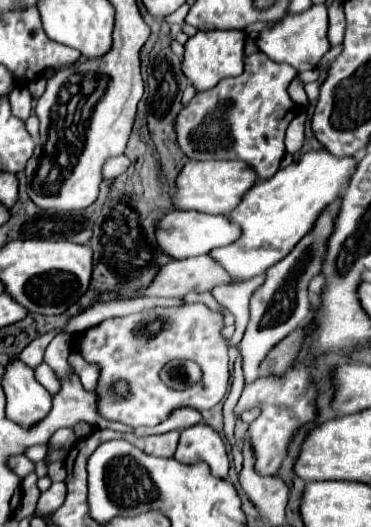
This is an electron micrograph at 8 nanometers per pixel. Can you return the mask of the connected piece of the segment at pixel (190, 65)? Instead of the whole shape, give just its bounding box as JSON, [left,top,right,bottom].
[182,30,244,90]

